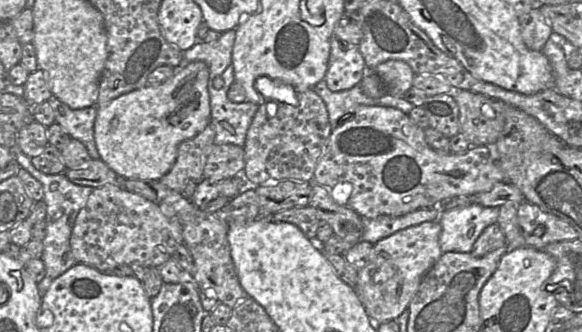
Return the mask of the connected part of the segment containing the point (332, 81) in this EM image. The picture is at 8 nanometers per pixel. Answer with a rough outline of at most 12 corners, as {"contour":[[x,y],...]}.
{"contour":[[333,35],[324,81],[333,92],[359,84],[359,47]]}

